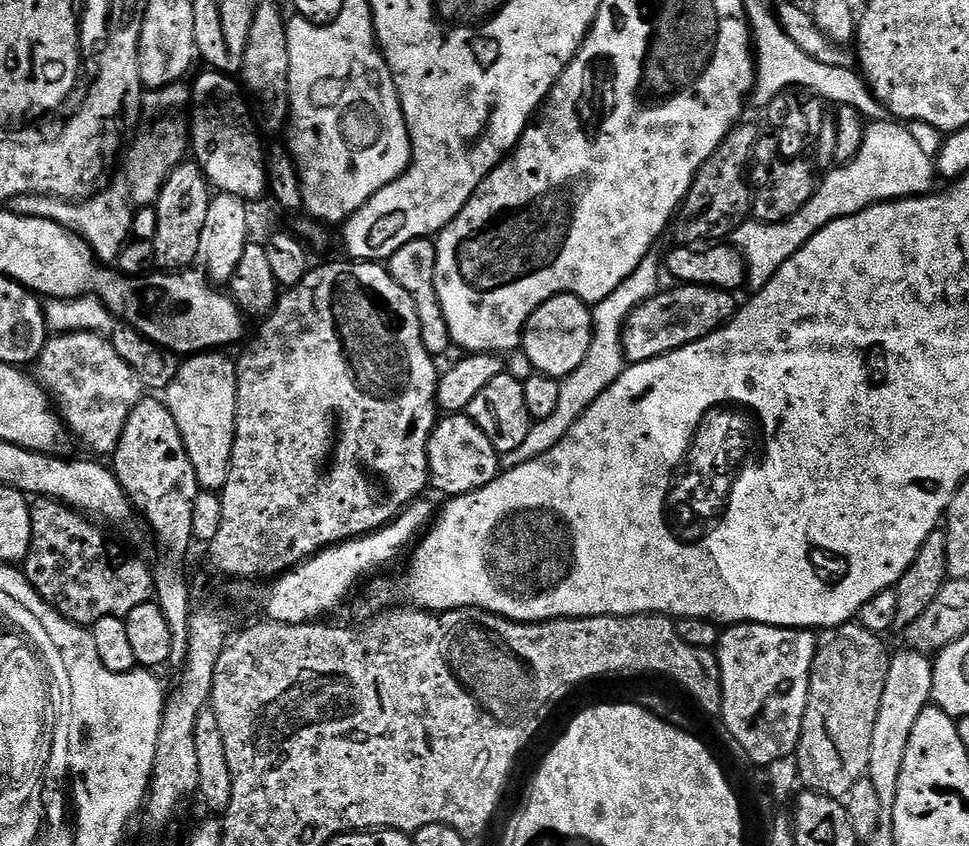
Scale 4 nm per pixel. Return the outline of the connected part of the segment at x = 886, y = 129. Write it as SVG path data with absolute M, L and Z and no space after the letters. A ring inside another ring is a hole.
M876 122L864 131L857 156L847 163L831 169L817 185L816 193L796 215L782 223L762 223L754 218L737 228L730 237L740 249L748 270L747 285L760 291L782 265L798 252L810 238L831 221L852 216L873 203L904 199L908 196L927 195L934 178L936 166L933 159L923 153L915 133L903 123Z

